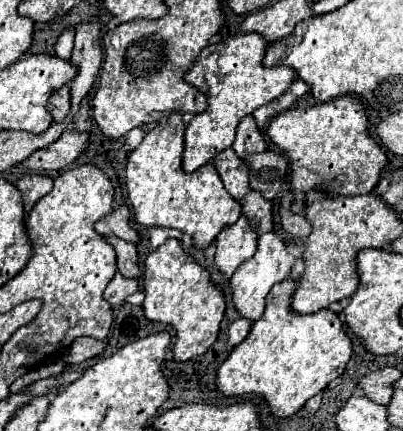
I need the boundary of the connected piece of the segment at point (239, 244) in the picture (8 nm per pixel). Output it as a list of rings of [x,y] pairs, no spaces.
[[[239,219],[235,225],[221,231],[217,237],[217,253],[215,267],[223,273],[225,279],[231,279],[235,269],[253,257],[257,249],[257,237],[251,227],[247,227],[247,219]]]

